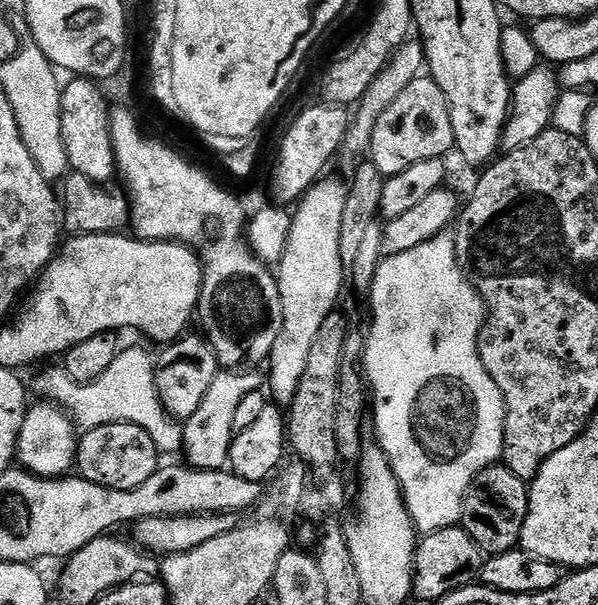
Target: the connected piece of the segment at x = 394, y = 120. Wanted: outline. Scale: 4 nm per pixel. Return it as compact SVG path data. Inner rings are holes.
M420 77L416 81L412 81L412 85L408 85L408 89L404 89L404 93L400 93L400 97L396 97L396 101L392 101L392 105L388 105L388 109L384 109L384 113L380 113L380 121L376 121L376 129L372 129L368 159L369 162L376 165L376 169L380 169L383 177L389 177L396 173L404 173L404 169L408 169L420 161L432 161L449 156L449 151L454 150L452 113L448 101L444 97L444 89L440 89L440 85L436 85L434 79Z

